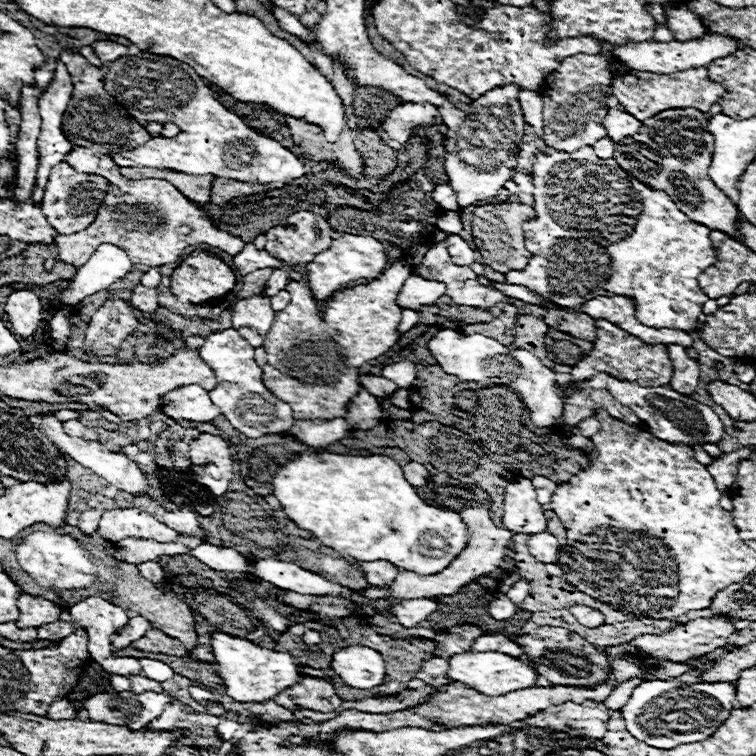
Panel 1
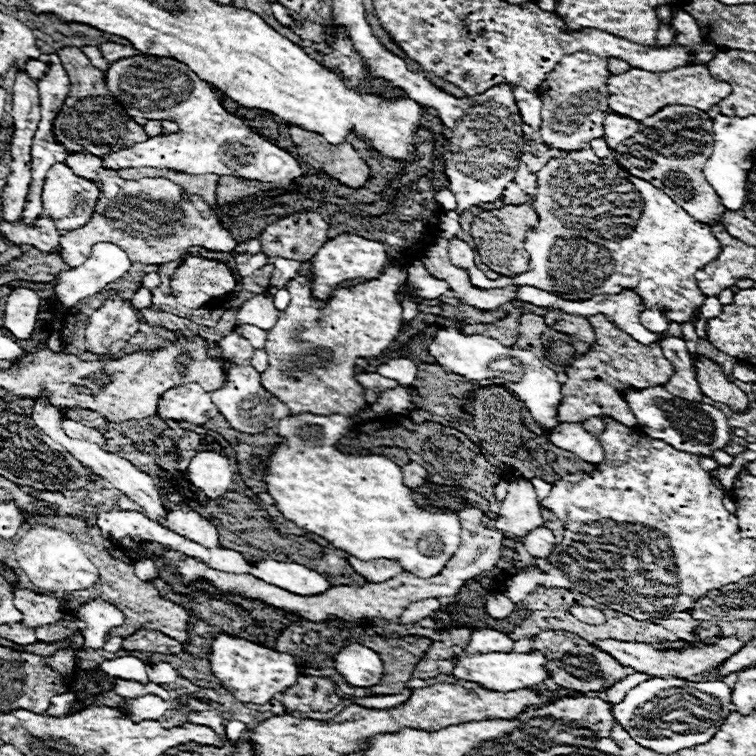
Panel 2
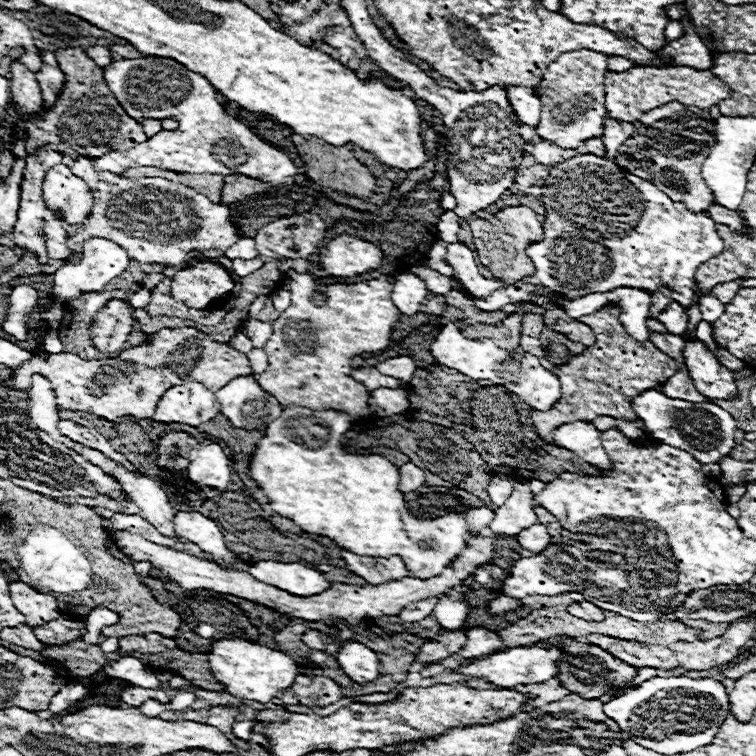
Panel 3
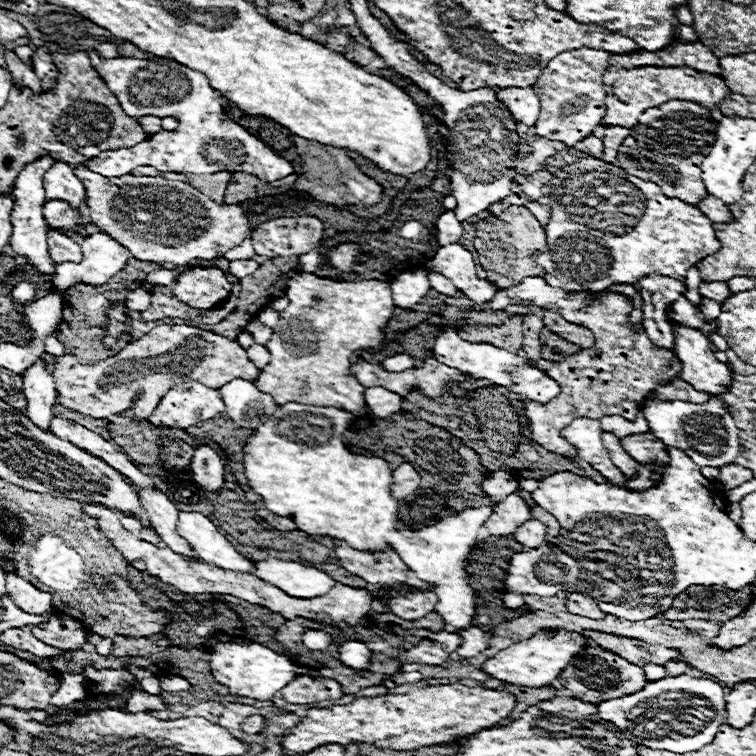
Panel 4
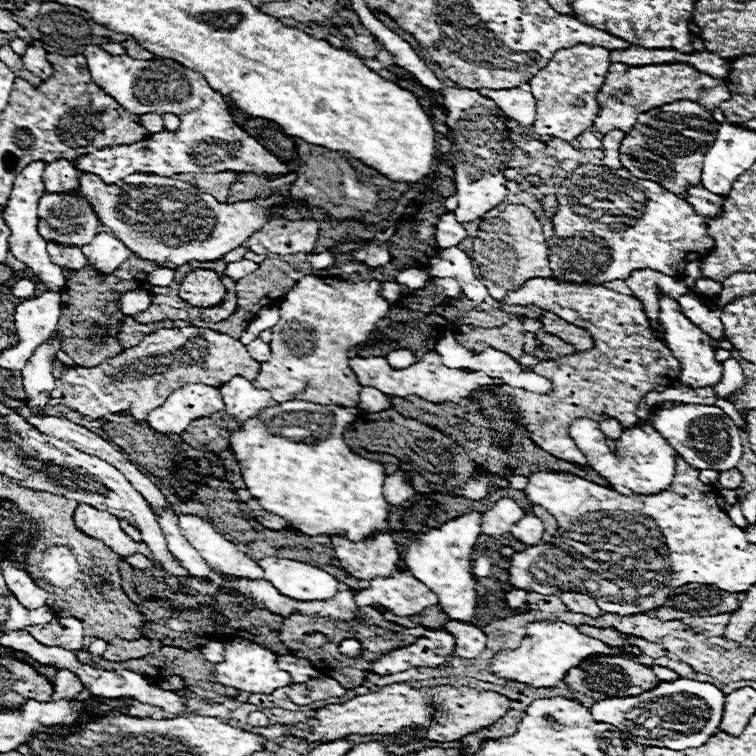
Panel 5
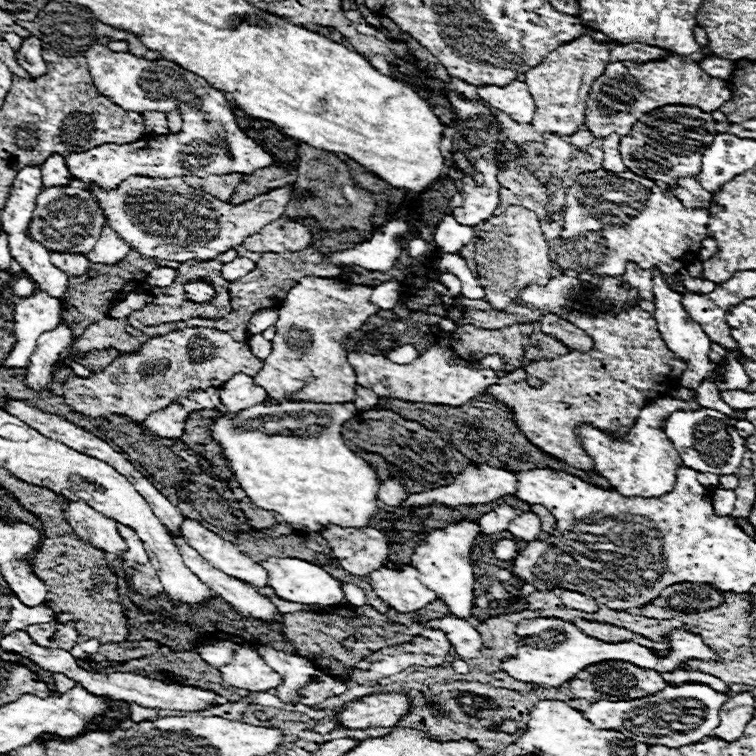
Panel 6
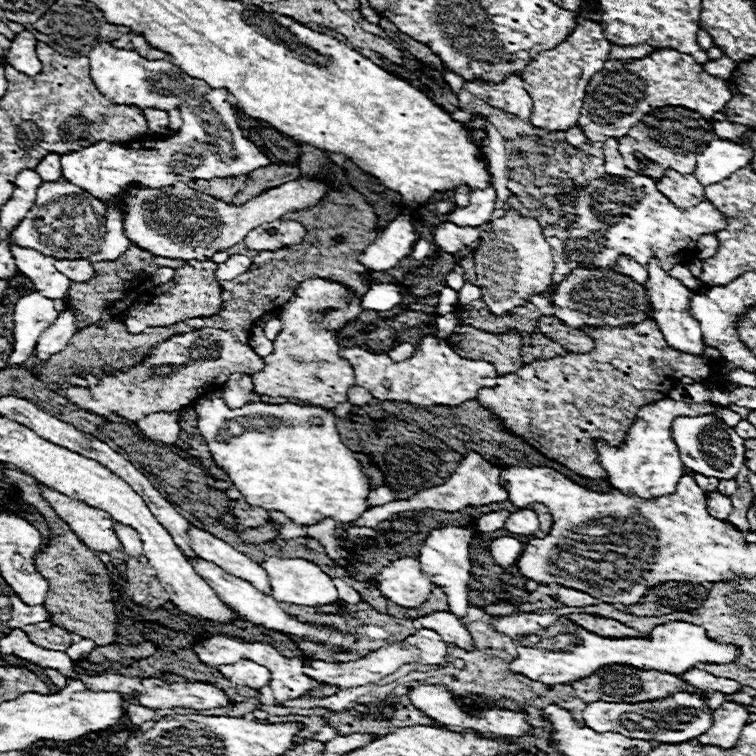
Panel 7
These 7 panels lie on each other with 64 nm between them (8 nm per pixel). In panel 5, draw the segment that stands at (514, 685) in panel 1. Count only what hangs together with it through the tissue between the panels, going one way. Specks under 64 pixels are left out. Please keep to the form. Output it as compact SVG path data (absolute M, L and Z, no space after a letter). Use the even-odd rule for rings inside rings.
M534 622L534 624L528 626L528 636L520 642L518 648L498 652L492 658L490 672L500 676L500 678L522 682L522 684L528 684L528 686L534 686L534 688L550 688L550 686L556 686L570 668L578 666L584 658L596 656L596 654L638 656L640 652L638 652L638 648L632 648L632 650L610 648L610 646L602 644L600 640L584 636L574 626L564 624L564 622Z

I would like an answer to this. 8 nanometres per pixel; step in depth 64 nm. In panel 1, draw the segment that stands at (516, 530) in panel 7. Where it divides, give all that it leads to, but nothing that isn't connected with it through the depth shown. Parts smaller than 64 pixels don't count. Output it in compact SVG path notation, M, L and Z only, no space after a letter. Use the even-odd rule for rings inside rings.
M548 532L534 534L534 536L528 540L528 548L530 548L530 554L532 554L538 562L558 564L560 544L558 544L558 540L556 540L552 534L548 534Z

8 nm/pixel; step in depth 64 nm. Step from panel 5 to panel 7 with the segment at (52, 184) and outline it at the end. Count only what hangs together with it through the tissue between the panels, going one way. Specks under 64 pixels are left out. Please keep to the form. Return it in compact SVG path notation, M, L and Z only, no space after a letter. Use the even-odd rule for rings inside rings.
M48 154L48 156L36 166L36 172L42 176L44 182L56 182L56 180L62 180L60 154Z

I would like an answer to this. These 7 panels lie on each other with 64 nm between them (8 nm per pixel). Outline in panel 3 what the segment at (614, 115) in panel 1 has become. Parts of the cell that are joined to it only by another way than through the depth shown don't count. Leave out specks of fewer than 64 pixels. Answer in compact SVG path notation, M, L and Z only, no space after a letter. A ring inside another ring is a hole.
M606 118L604 124L606 124L606 128L602 134L602 140L606 146L606 156L616 156L618 146L622 146L624 140L636 132L636 126L632 122L618 122L612 118Z

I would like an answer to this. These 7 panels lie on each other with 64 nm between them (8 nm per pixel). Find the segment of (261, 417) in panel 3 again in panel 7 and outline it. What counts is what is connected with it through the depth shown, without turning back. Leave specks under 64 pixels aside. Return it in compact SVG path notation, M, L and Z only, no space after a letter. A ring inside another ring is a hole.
M234 374L222 386L222 398L228 404L228 408L240 408L248 404L252 392L254 392L254 384L248 374Z

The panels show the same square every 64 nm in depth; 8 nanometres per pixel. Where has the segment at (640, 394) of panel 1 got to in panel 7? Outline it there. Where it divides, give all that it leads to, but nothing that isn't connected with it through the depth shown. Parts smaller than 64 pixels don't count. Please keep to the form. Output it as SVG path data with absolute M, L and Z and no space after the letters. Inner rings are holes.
M678 416L670 426L670 434L680 448L682 462L688 470L704 476L714 476L718 480L736 478L744 464L744 438L740 438L734 428L726 426L718 416Z

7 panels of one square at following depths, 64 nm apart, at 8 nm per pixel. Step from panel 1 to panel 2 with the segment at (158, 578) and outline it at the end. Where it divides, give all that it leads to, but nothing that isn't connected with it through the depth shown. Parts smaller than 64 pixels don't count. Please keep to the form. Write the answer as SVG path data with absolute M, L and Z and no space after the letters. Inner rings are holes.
M138 560L136 564L136 576L138 578L142 578L142 580L154 580L154 578L158 578L158 570L156 570L156 564L154 564L154 560Z

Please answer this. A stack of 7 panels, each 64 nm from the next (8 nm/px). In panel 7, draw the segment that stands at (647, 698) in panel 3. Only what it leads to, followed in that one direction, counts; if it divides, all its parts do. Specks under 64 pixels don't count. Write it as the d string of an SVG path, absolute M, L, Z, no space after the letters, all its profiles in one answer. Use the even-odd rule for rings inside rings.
M692 690L692 692L676 692L666 696L664 700L648 700L648 702L636 702L636 704L614 704L614 702L590 702L586 704L586 710L582 712L582 718L590 728L596 732L620 732L624 736L634 736L638 740L654 740L660 744L682 744L698 738L700 734L708 732L710 726L714 724L714 714L708 710L708 696L702 696L702 690Z

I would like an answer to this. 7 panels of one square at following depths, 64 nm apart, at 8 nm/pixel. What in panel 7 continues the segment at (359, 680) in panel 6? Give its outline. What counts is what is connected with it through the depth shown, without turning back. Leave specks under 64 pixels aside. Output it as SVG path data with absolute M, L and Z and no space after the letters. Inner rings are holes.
M424 628L424 630L418 630L414 636L408 636L406 640L396 642L396 644L388 644L380 650L374 650L356 662L332 664L332 662L322 662L322 660L306 660L306 674L314 678L318 684L338 684L340 688L350 688L350 686L364 686L370 682L378 682L380 678L396 672L400 666L410 664L410 662L438 666L438 664L444 664L446 656L448 656L448 644L442 642L438 632Z

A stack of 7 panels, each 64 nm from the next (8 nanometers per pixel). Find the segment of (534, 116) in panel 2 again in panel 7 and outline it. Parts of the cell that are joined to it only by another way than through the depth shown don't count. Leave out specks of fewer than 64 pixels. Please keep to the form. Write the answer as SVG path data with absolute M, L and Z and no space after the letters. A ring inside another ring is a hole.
M508 76L502 84L482 80L466 82L466 90L498 110L510 112L522 120L530 120L534 104L530 94L524 90L524 82L520 80L520 76Z

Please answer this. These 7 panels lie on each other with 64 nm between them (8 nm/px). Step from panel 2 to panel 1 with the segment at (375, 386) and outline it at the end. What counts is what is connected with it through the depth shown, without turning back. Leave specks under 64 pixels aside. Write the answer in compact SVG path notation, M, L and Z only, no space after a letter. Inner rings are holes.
M362 374L358 380L360 380L360 384L362 384L372 396L376 396L376 398L386 398L386 396L390 396L390 394L396 390L396 384L390 382L388 378L384 378L384 376Z

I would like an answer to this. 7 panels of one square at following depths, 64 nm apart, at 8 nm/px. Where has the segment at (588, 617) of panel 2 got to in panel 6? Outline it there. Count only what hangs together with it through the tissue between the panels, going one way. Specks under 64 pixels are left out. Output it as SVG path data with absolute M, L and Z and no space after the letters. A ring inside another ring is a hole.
M560 590L560 600L566 608L572 610L582 610L582 612L598 612L598 604L588 598L586 594L580 592L570 592L570 590Z

